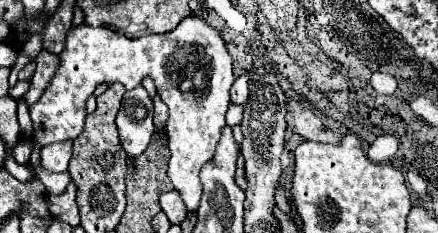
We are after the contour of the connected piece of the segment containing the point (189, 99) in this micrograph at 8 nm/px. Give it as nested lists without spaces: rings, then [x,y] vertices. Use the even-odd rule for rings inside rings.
[[[196,16],[184,18],[172,32],[148,34],[142,38],[126,38],[112,28],[92,28],[82,24],[68,32],[60,60],[62,62],[52,84],[46,88],[42,98],[30,106],[36,142],[46,146],[76,140],[84,130],[86,100],[94,94],[98,84],[120,82],[126,90],[132,90],[142,82],[142,78],[150,76],[162,102],[170,110],[170,118],[166,122],[168,148],[172,154],[168,162],[168,176],[180,192],[186,208],[196,212],[202,196],[200,168],[214,156],[220,130],[226,124],[224,114],[230,104],[230,88],[234,82],[232,58],[220,34]]]

